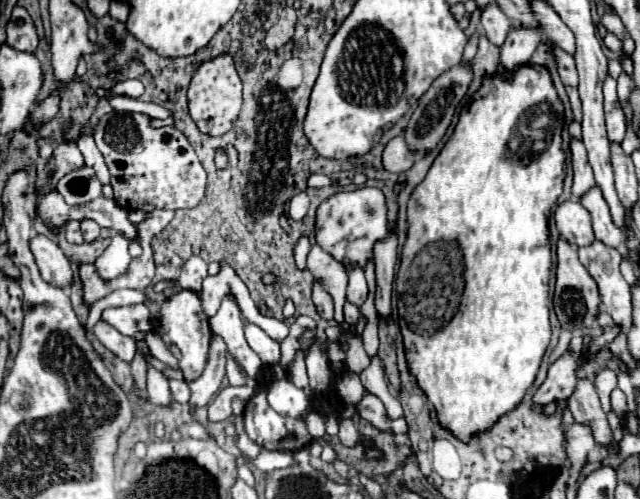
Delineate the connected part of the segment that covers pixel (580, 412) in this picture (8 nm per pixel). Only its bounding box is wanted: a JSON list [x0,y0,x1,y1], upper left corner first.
[569,380,619,454]

